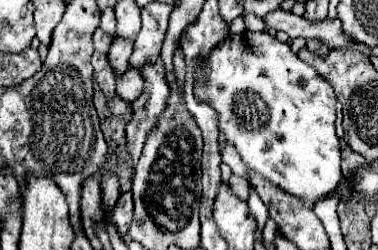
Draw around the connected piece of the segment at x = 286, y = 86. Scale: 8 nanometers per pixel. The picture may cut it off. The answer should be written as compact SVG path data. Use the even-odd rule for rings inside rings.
M266 32L258 34L258 48L244 44L244 34L230 36L214 48L210 64L206 64L206 80L198 84L198 100L204 100L218 112L220 132L226 134L226 140L232 142L242 156L244 164L268 180L272 180L284 192L300 198L310 208L330 196L340 180L340 142L336 138L334 120L336 120L336 96L330 84L318 76L318 72L302 62L288 44L270 38Z

